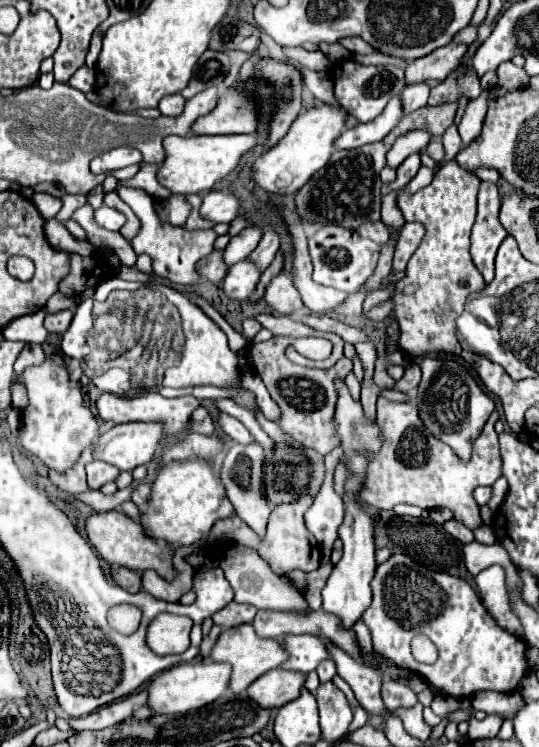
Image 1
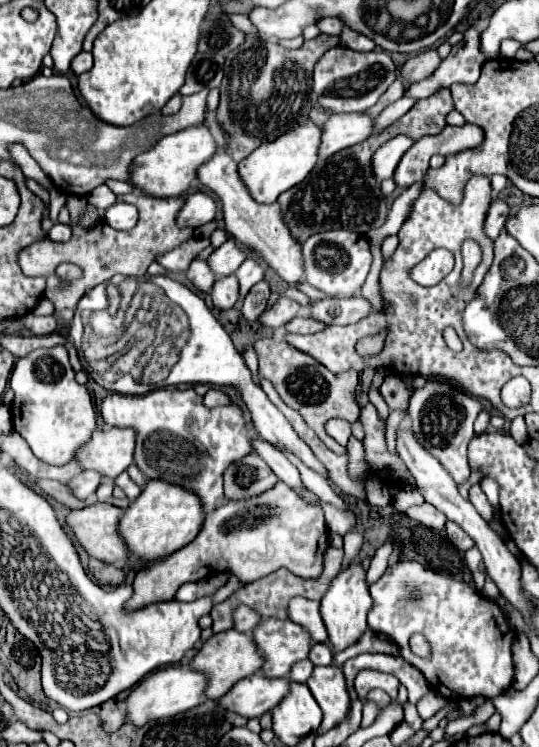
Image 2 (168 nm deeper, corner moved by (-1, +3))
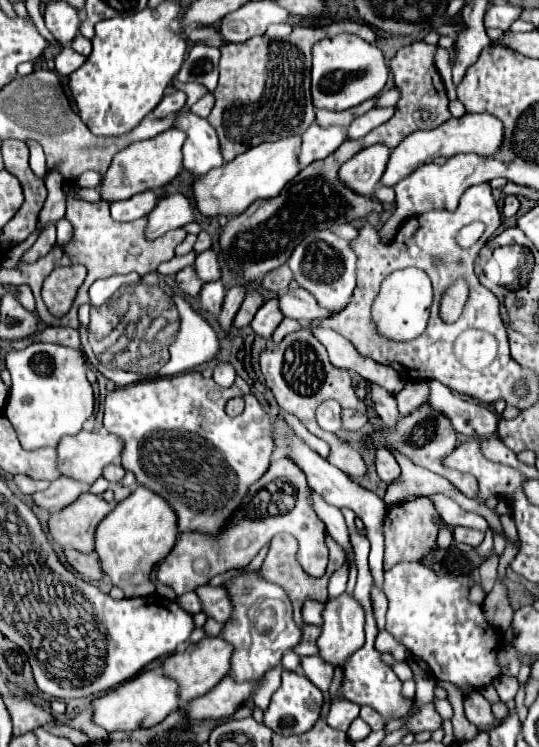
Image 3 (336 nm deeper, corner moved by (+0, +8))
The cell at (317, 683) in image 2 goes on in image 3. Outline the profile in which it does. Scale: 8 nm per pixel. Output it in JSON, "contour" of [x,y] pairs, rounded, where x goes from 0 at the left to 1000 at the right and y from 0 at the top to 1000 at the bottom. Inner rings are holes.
{"contour":[[[570,878],[570,881],[558,881],[558,894],[562,894],[562,902],[599,926],[610,924],[610,916],[614,916],[614,908],[618,908],[618,892],[607,889],[603,884],[596,884],[592,878]]]}

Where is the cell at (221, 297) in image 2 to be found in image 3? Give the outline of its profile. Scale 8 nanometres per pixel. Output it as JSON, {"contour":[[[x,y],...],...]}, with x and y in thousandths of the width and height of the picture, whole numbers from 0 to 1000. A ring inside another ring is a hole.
{"contour":[[[406,375],[391,378],[391,380],[377,380],[377,386],[369,391],[369,410],[373,410],[373,415],[403,423],[410,418],[414,399],[417,399],[417,383]]]}

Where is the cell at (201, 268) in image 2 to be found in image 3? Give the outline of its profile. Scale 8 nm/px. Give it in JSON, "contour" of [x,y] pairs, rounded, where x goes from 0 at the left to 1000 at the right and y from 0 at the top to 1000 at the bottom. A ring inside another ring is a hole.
{"contour":[[[358,356],[340,359],[336,364],[328,364],[325,378],[328,378],[328,386],[332,386],[343,396],[354,396],[354,399],[362,399],[362,396],[369,394],[373,383],[377,383],[373,375],[365,375],[365,367],[358,364]]]}

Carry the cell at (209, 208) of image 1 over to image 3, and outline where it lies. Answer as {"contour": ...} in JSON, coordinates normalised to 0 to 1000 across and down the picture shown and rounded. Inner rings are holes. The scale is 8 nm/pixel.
{"contour":[[[317,260],[291,270],[291,276],[273,286],[273,305],[269,319],[288,321],[314,308],[340,305],[343,300],[358,297],[362,278],[358,270],[340,260]]]}

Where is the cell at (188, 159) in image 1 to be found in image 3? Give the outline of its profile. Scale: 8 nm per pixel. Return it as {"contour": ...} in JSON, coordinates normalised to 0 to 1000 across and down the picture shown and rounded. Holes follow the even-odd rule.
{"contour":[[[314,171],[288,185],[265,187],[265,190],[247,190],[232,201],[217,203],[210,209],[206,222],[187,238],[187,249],[180,252],[187,260],[187,268],[195,270],[217,270],[217,268],[236,268],[265,254],[288,254],[302,252],[314,246],[336,228],[336,195],[343,190],[343,179],[336,174]]]}

